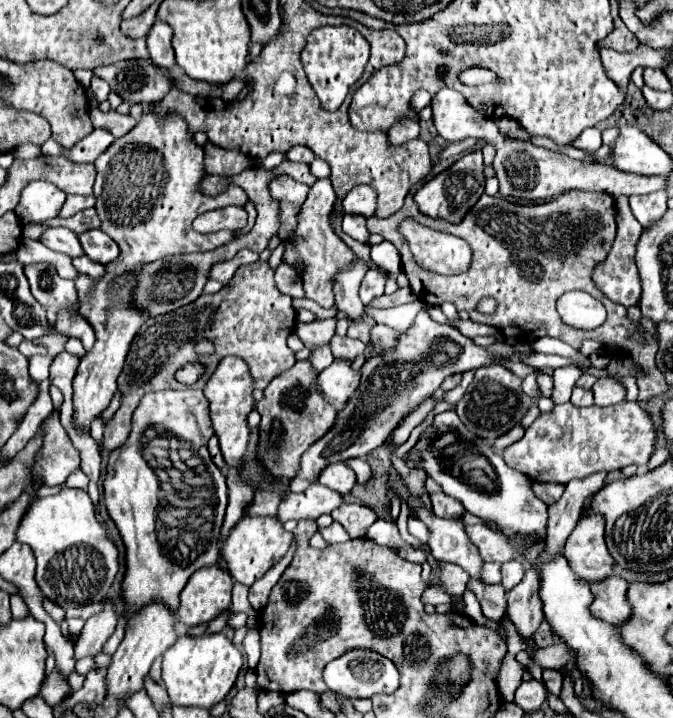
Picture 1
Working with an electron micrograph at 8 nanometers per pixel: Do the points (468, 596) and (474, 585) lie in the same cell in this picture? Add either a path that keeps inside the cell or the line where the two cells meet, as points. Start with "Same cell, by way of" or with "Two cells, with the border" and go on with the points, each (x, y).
Two cells, with the border (467, 588), (474, 592), (476, 598), (478, 598), (484, 616), (499, 623)

